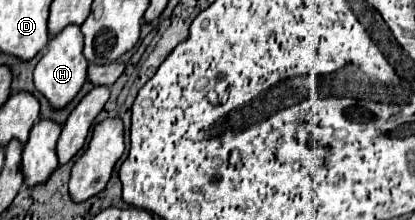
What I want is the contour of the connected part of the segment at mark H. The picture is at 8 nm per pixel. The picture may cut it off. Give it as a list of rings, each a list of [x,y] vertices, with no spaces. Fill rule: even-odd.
[[[69,24],[57,36],[53,36],[49,40],[45,56],[37,62],[35,88],[51,102],[53,108],[61,108],[75,98],[75,94],[81,90],[85,78],[87,78],[87,60],[83,56],[81,28],[77,24]]]

